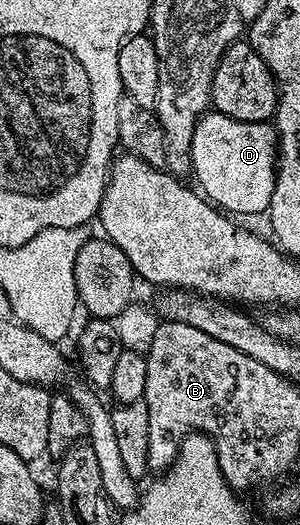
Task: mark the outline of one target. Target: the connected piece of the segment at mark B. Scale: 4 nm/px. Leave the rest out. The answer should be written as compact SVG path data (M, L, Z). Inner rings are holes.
M162 320L155 331L147 359L147 387L144 401L147 403L147 416L151 418L151 436L147 439L149 468L164 471L173 464L183 439L191 433L203 433L213 440L217 448L217 458L225 482L234 491L251 490L249 482L249 360L251 355L211 339L207 331L191 327L182 321Z

